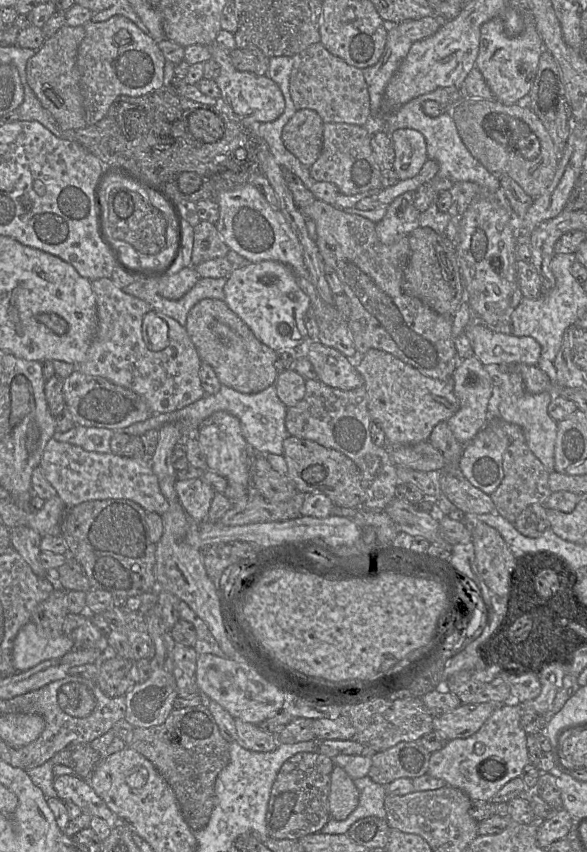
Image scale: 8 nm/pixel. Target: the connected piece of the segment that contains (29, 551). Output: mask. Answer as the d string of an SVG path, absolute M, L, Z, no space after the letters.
M17 526L10 529L11 547L17 551L30 566L34 574L45 577L47 570L40 562L41 536L28 526Z

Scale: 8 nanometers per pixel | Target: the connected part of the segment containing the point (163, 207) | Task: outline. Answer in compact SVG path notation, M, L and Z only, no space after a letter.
M151 193L149 202L163 214L166 220L166 246L162 251L156 254L141 254L129 243L115 239L110 229L107 230L107 235L128 269L139 273L158 274L172 257L176 244L177 227L172 210L162 198Z

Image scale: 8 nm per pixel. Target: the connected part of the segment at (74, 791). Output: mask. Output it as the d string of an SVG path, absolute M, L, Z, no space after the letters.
M59 775L55 777L53 786L59 799L74 803L82 813L100 817L112 828L121 822L96 794L88 780L77 775Z

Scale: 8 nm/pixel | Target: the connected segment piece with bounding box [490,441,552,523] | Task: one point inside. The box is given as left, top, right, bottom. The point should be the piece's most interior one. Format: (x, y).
(525, 482)

